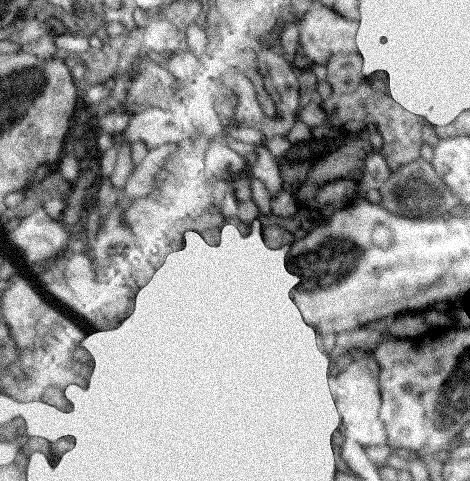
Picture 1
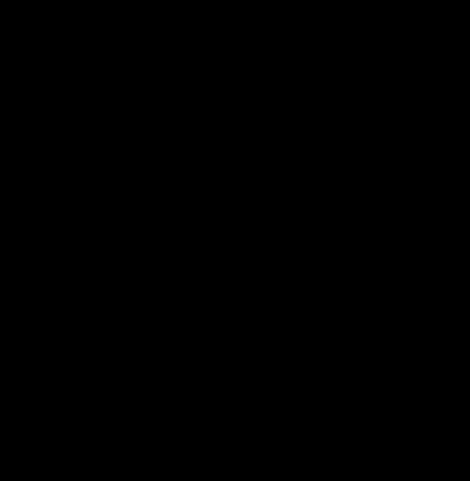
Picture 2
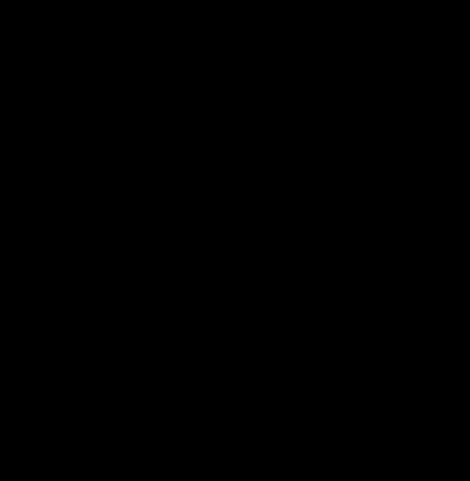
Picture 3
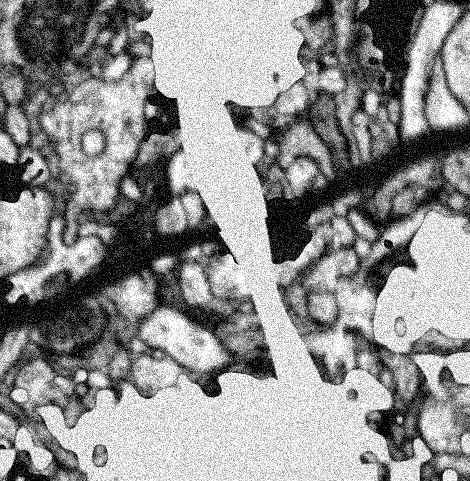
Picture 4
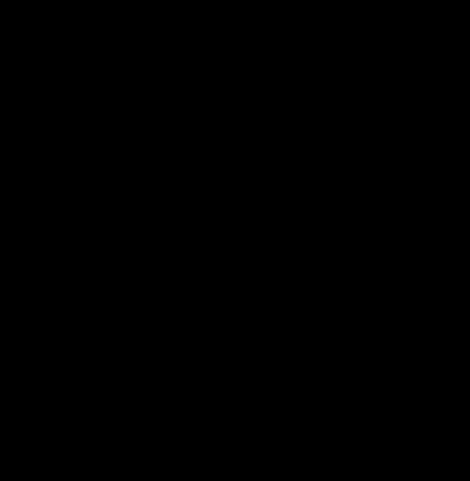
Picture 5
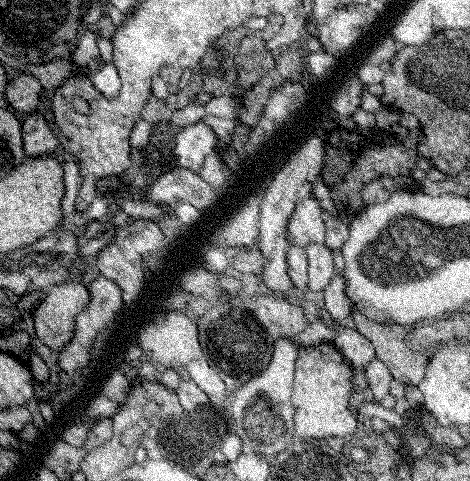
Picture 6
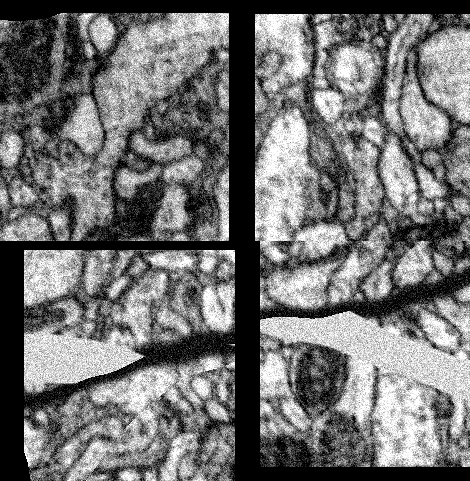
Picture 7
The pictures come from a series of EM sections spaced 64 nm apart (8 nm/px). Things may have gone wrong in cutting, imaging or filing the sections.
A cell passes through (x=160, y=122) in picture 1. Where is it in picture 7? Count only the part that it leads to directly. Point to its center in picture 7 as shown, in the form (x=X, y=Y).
(x=173, y=216)

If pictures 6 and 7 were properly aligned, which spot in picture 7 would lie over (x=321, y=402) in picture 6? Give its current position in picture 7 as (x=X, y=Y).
(x=401, y=429)

